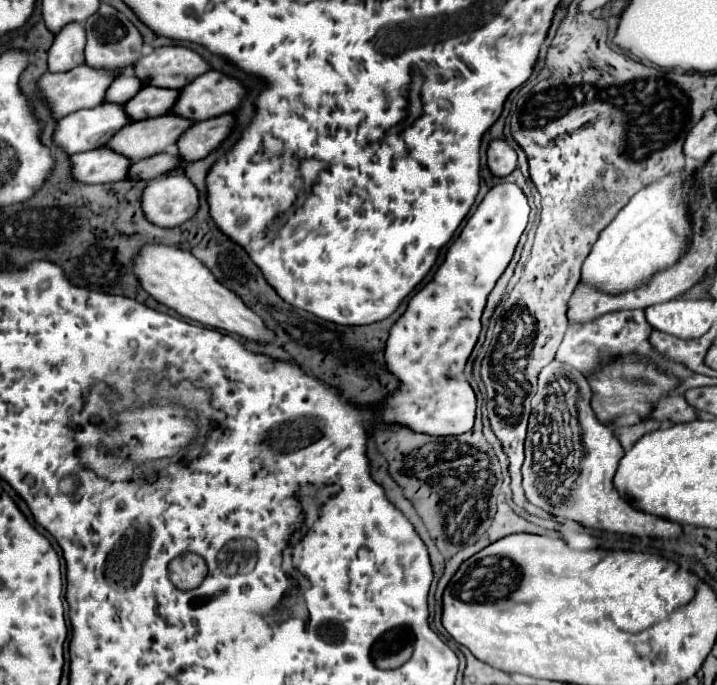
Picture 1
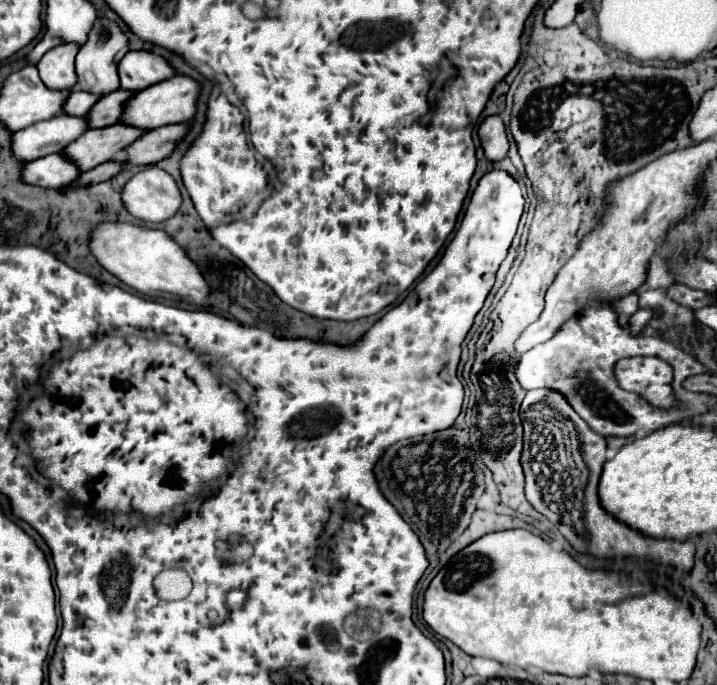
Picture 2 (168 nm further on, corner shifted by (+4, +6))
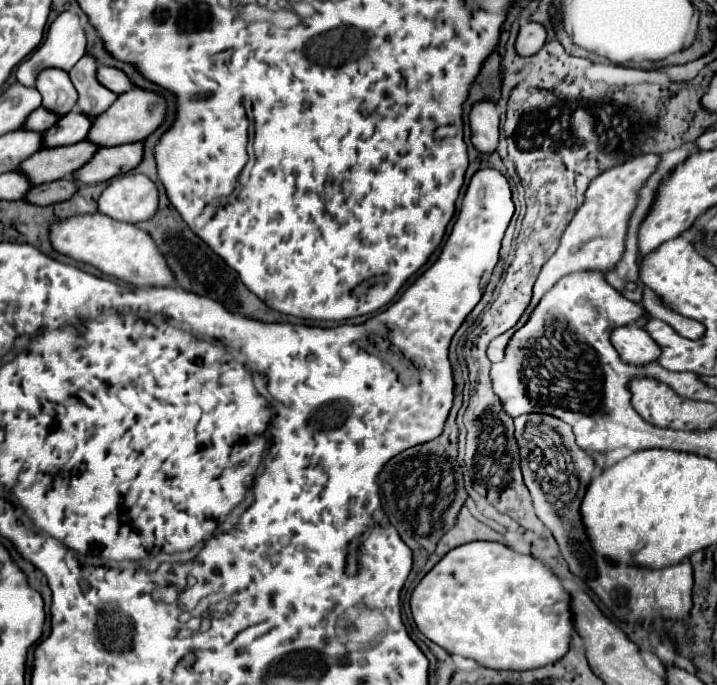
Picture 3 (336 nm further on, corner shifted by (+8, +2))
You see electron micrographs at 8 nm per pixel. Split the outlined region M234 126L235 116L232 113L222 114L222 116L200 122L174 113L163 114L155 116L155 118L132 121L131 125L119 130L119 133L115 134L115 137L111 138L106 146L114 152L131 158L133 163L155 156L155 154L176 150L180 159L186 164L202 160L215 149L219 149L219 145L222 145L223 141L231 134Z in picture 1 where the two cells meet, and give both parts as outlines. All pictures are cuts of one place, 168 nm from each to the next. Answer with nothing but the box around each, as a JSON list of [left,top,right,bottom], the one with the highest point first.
[[106,113,195,162],[176,113,235,163]]

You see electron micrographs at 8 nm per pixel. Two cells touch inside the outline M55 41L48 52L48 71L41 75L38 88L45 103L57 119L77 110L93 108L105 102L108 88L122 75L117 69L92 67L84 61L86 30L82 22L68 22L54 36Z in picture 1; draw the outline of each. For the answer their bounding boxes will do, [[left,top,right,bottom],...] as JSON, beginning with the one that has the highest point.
[[48,22,86,73],[38,62,122,119]]

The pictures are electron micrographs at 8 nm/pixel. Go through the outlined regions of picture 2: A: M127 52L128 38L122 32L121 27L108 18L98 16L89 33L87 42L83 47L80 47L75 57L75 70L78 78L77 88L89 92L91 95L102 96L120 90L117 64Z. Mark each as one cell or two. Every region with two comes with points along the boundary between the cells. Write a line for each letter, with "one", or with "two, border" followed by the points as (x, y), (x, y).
A: one

